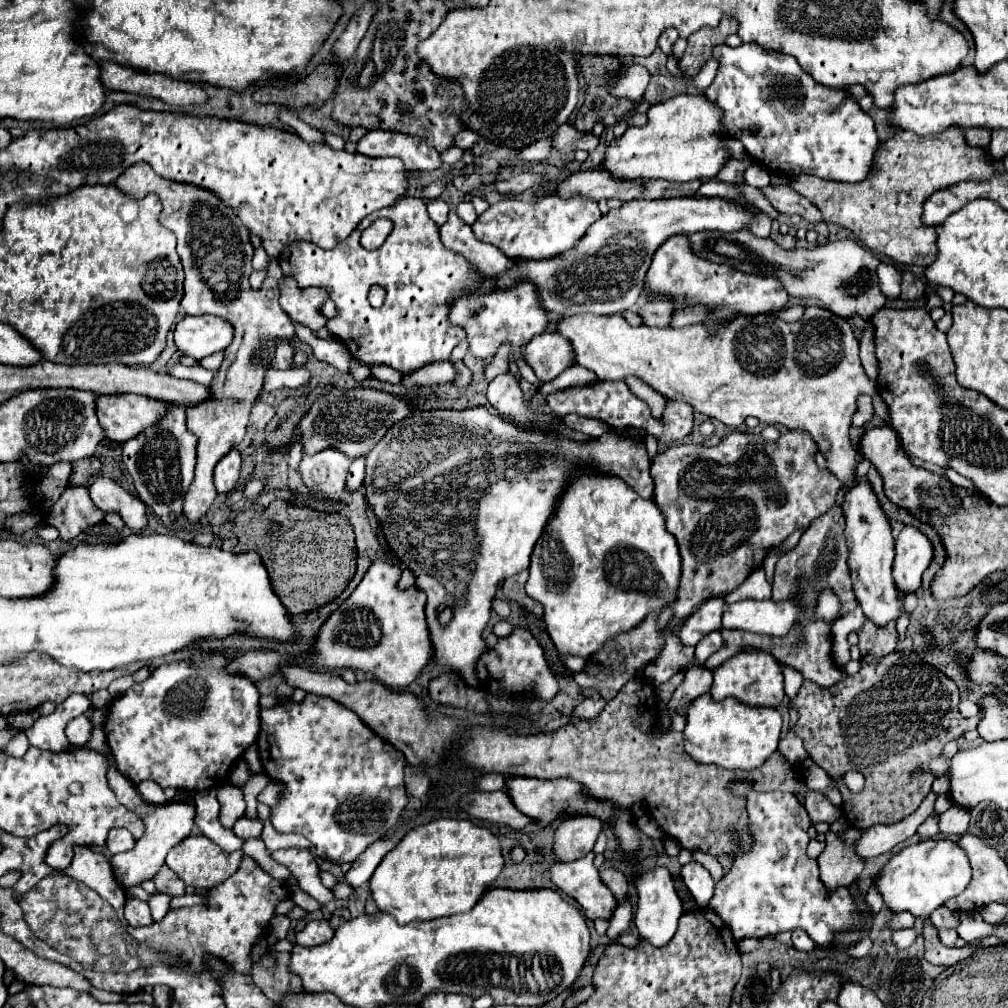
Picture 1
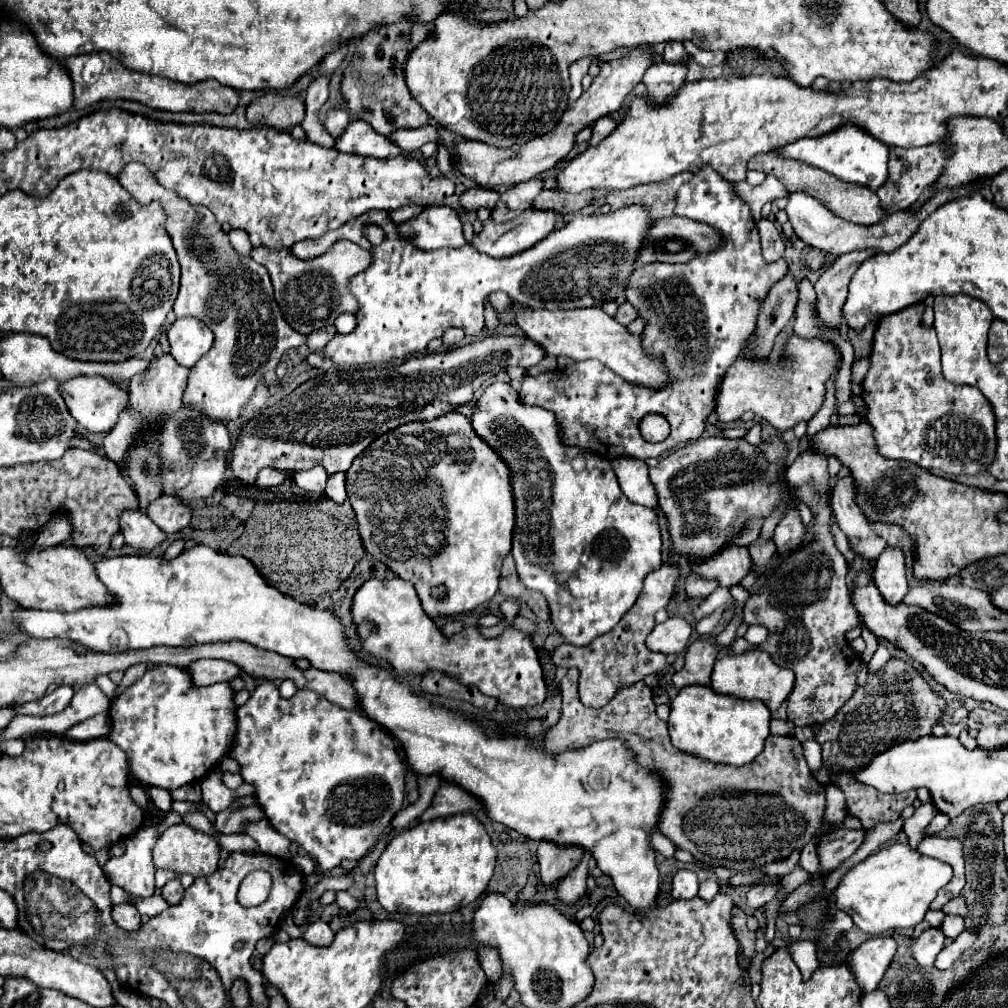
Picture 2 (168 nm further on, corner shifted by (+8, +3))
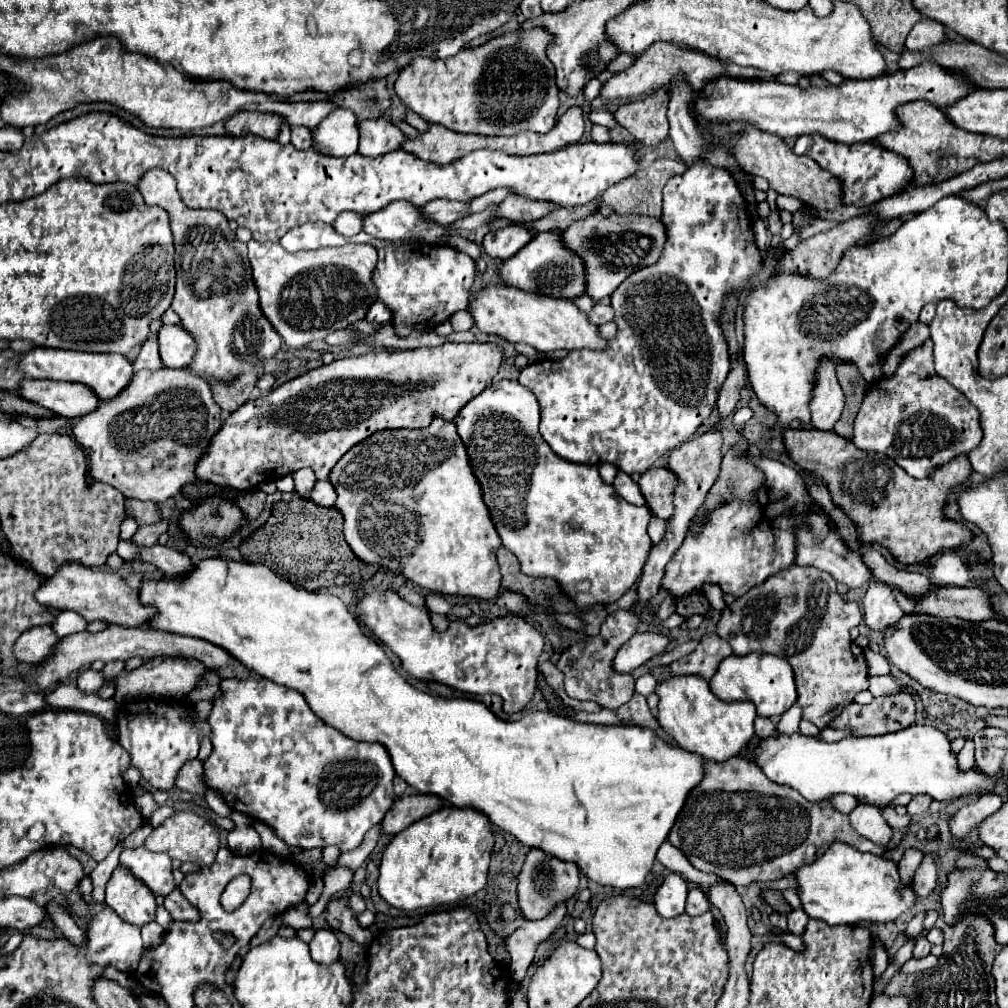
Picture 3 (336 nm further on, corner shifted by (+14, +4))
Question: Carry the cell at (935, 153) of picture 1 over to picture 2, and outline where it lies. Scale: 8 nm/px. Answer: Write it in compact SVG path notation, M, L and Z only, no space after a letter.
M758 153L758 157L752 157L752 161L748 161L748 169L756 169L756 171L764 171L764 173L772 173L776 175L790 193L794 191L804 191L808 195L812 195L814 199L818 199L822 205L826 205L834 215L858 223L858 225L876 225L880 223L884 217L888 217L884 213L884 209L880 209L880 199L876 197L876 193L864 185L852 185L852 183L844 183L842 179L828 175L826 171L820 171L816 167L792 161L792 159L782 159L776 153Z

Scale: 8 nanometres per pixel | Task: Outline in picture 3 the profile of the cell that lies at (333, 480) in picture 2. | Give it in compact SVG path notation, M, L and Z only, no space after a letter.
M320 480L320 482L316 482L310 500L314 500L314 504L318 504L318 506L328 506L330 508L336 502L336 492L334 492L334 488L328 480Z

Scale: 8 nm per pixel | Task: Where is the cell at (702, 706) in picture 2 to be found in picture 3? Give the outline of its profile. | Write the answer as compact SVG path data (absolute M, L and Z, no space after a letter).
M670 676L662 682L656 684L654 690L660 698L658 702L658 724L662 730L666 730L666 734L676 740L676 744L688 752L696 752L700 756L704 756L706 760L714 760L714 762L724 762L732 756L736 756L746 744L748 740L754 736L754 718L756 718L756 708L750 702L722 702L720 698L716 698L710 692L710 686L706 680L702 680L702 676Z

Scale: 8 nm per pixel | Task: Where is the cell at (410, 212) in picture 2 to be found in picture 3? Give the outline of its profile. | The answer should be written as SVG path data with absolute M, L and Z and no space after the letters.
M344 212L338 216L338 220L334 222L334 230L346 238L356 236L358 232L362 232L362 218L364 214L356 214L356 212Z

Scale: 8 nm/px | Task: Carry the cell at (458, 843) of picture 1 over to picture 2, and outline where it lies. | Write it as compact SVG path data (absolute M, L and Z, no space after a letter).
M466 813L466 815L454 815L446 819L432 819L426 823L418 823L398 833L382 851L374 867L378 903L388 913L396 913L396 909L418 913L418 915L448 913L448 911L458 909L460 905L468 905L476 901L484 893L494 873L494 865L496 865L496 851L490 843L490 837L484 825L474 815Z

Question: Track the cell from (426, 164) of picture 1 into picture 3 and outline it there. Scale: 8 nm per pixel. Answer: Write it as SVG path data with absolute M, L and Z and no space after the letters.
M336 108L312 130L316 152L326 156L350 156L358 150L358 122L352 110Z

